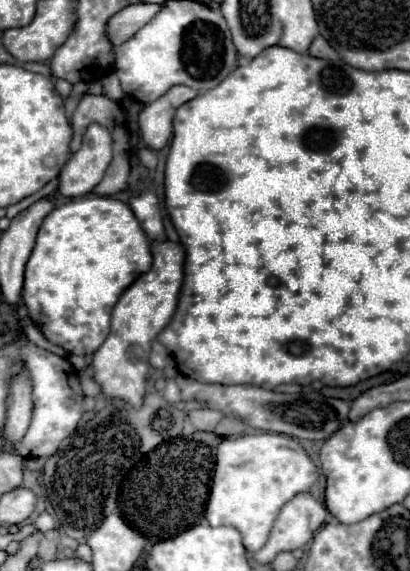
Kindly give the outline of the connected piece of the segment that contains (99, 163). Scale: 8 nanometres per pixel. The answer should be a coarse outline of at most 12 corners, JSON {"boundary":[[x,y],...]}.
{"boundary":[[92,124],[60,172],[58,194],[80,198],[102,180],[112,138]]}

